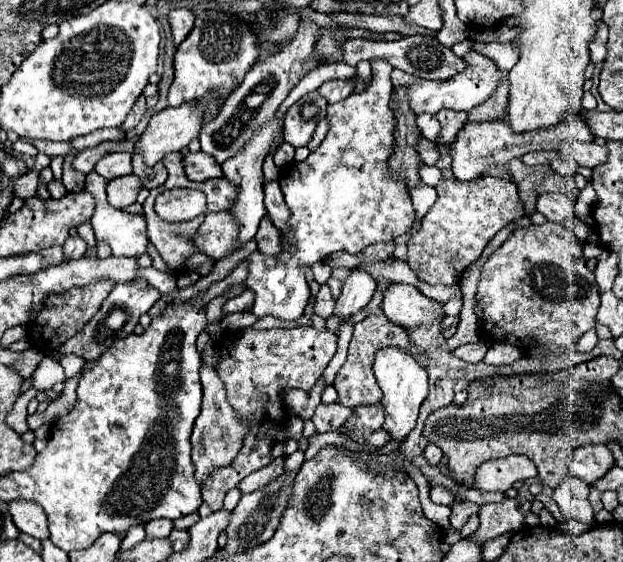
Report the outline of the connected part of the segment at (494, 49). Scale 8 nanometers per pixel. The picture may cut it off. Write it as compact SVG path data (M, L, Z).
M513 40L503 42L503 44L501 42L491 42L491 44L475 42L473 50L491 58L499 66L499 70L505 70L505 72L509 72L517 64L517 44Z

